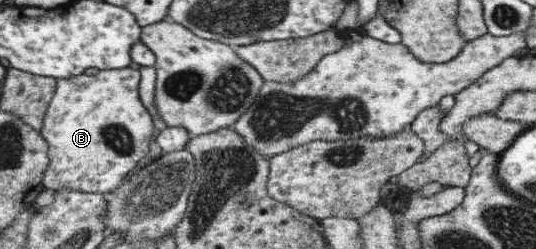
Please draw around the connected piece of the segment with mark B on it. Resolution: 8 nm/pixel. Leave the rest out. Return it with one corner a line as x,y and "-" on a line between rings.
123,68
99,70
96,75
76,75
55,79
56,89
47,105
39,135
47,145
48,165
42,176
42,186
49,190
70,188
72,190
101,194
114,191
126,173
148,152
152,134
152,117
144,109
138,97
139,72

